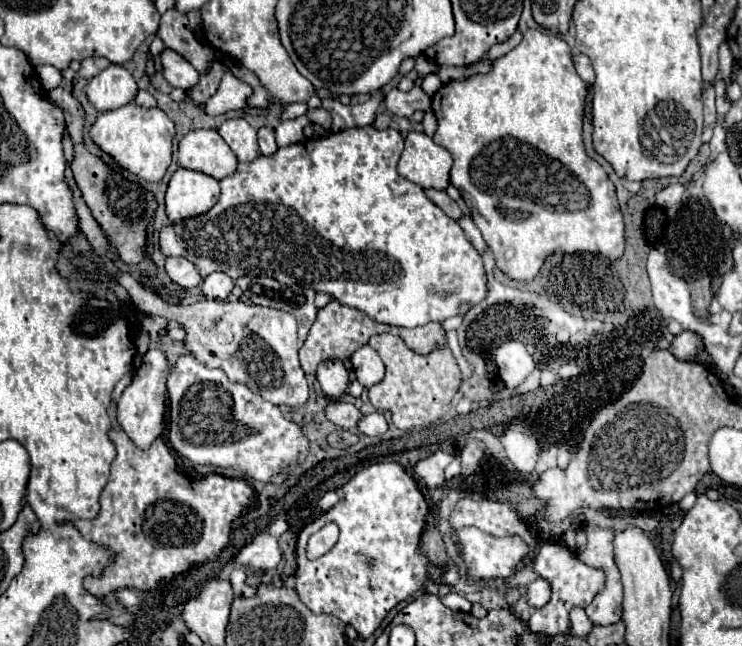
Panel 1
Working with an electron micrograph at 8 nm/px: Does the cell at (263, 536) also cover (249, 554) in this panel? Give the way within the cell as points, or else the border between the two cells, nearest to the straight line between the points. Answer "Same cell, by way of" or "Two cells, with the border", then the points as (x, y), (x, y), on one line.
Same cell, by way of (258, 548)

